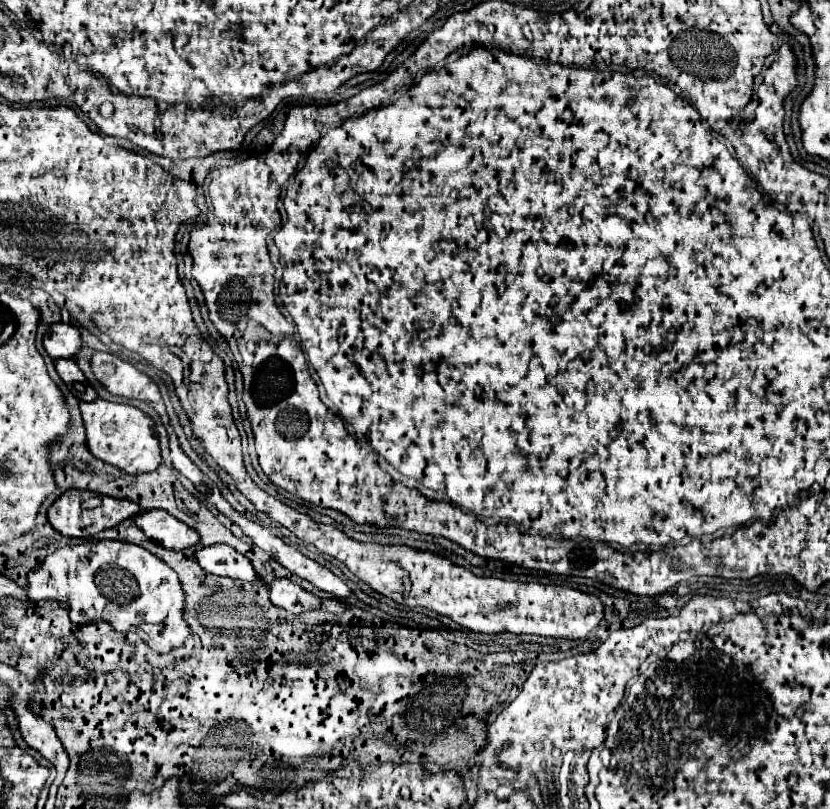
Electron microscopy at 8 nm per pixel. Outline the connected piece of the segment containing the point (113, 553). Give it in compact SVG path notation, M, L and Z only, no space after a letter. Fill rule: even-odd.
M101 539L97 543L67 545L63 549L57 549L43 561L43 565L39 569L29 573L27 595L31 601L39 601L39 599L67 601L71 621L75 625L85 625L91 621L107 621L119 633L135 631L157 653L171 653L173 649L181 647L185 643L185 639L191 635L191 627L187 625L187 621L183 617L185 591L181 587L177 573L165 561L161 561L159 557L149 553L145 547L125 543L125 541ZM151 623L165 623L163 631L157 637L149 637L143 631L143 627L151 625Z

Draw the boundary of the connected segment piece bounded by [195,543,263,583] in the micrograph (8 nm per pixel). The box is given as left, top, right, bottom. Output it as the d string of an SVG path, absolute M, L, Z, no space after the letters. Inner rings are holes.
M219 543L219 545L203 547L203 549L195 551L195 559L205 571L209 571L213 575L241 579L241 581L249 581L249 583L263 583L263 579L255 573L251 561L245 555L241 555L239 551L231 549L229 545Z

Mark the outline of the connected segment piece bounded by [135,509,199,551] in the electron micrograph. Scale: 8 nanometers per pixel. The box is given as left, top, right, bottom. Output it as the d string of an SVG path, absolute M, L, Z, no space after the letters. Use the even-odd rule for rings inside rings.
M147 511L135 517L135 523L143 529L143 533L155 543L179 551L199 543L199 533L179 519L171 517L167 511Z

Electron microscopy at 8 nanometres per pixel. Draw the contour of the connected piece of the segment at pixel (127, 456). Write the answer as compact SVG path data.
M97 399L93 403L81 401L81 415L87 429L87 447L97 459L115 465L129 475L151 473L163 463L155 421L141 409Z

